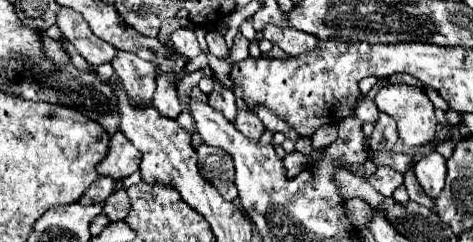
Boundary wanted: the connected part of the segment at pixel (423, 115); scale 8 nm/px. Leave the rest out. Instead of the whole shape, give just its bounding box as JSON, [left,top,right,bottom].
[376,85,434,147]

